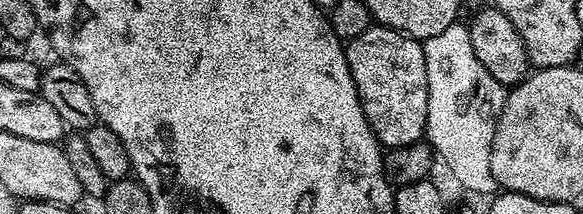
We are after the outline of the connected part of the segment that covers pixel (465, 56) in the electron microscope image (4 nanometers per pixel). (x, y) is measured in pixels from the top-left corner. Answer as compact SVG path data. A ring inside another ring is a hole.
M466 23L450 24L441 34L422 41L422 45L429 90L426 143L431 145L436 157L454 171L463 190L490 197L497 188L489 166L491 143L508 89L477 62Z

